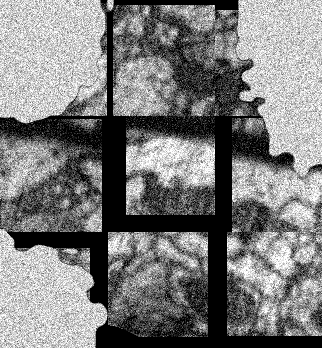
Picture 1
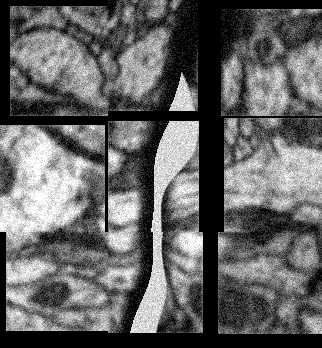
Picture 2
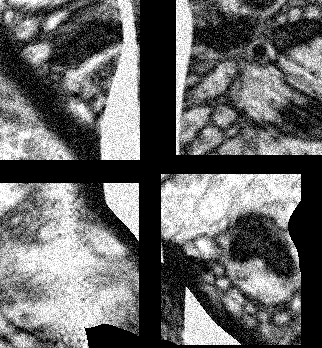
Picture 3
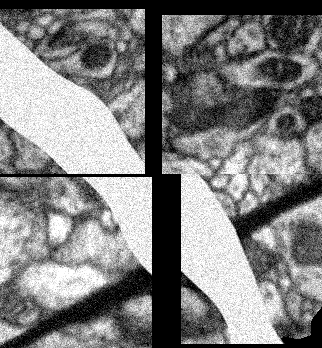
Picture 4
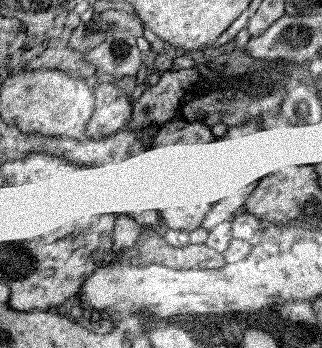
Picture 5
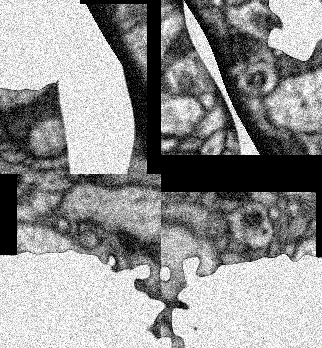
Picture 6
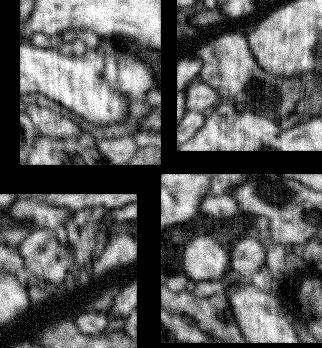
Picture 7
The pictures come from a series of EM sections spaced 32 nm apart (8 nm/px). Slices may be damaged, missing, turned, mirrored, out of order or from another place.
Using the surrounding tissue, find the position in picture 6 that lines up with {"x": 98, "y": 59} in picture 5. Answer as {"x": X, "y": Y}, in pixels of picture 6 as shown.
{"x": 228, "y": 224}

